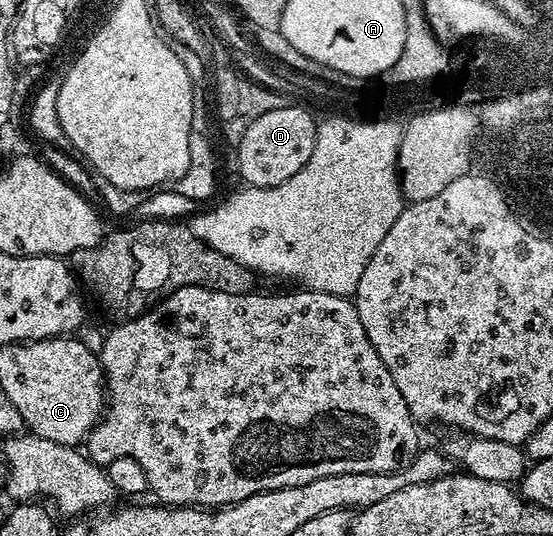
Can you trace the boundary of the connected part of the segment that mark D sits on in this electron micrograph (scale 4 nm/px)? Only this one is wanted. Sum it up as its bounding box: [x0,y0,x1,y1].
[235,103,317,189]

